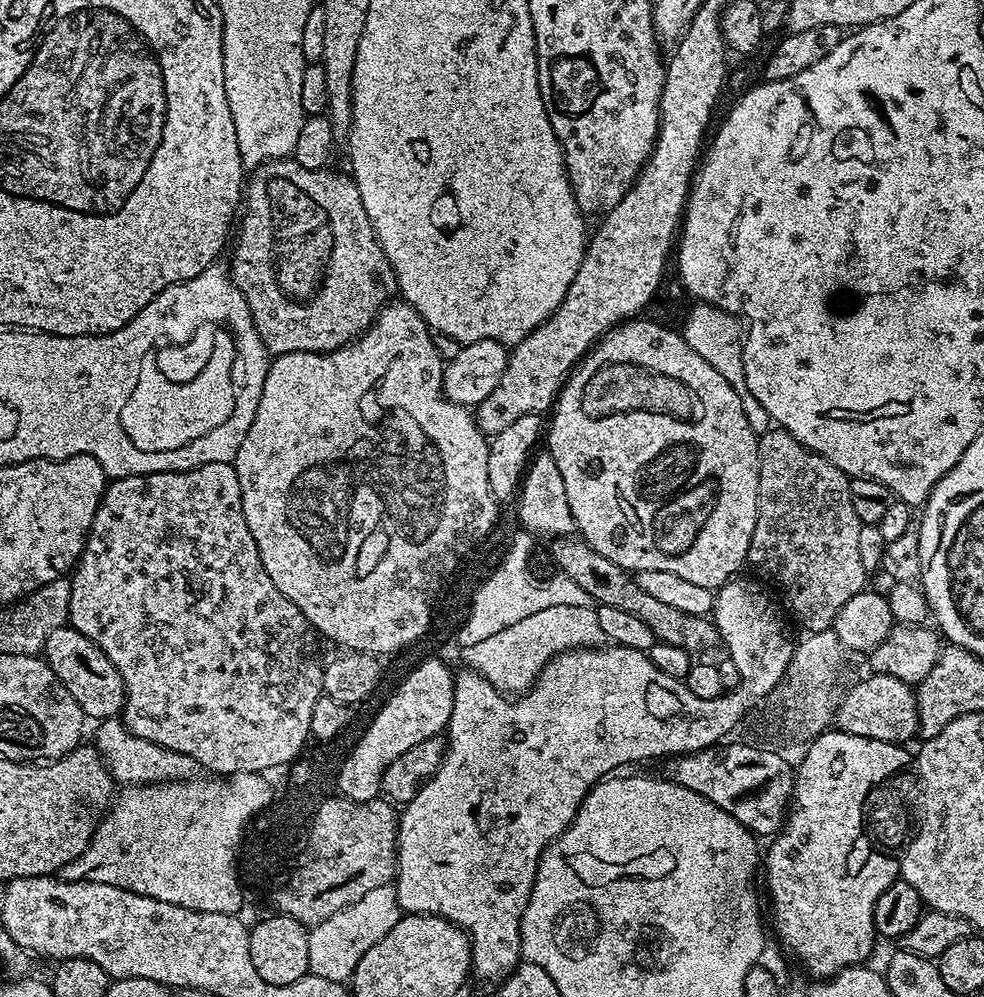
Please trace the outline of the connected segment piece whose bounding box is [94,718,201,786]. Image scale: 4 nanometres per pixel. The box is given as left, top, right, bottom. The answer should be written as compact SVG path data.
M123 719L102 720L95 725L96 740L94 747L104 759L104 765L112 773L113 781L124 786L135 786L149 782L171 782L173 780L194 780L201 771L199 762L186 754L178 754L174 750L166 750L154 742L146 742L146 738L138 738L128 732Z

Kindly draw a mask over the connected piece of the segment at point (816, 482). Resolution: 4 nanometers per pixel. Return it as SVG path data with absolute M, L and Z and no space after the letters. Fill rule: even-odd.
M776 426L771 430L763 433L759 437L760 445L758 446L758 510L756 511L756 525L754 534L750 538L750 550L748 551L747 563L753 564L758 571L764 576L769 576L774 583L780 587L780 592L784 595L784 604L788 607L788 612L801 624L805 633L814 633L831 629L832 622L838 610L854 598L854 594L865 591L866 573L862 566L862 558L858 555L858 534L861 530L860 519L858 514L854 514L854 502L850 502L850 478L838 466L834 466L826 458L822 458L816 452L810 451L802 442L798 442L785 432L783 428Z

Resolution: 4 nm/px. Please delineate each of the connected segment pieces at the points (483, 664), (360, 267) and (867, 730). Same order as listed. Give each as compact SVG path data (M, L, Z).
M550 606L546 610L538 610L535 614L530 614L527 618L522 618L522 622L514 622L514 626L506 626L506 630L498 630L498 634L490 634L482 642L463 645L464 660L471 671L476 672L490 686L494 686L505 694L523 694L528 691L536 682L536 677L541 670L548 665L548 661L553 660L559 652L571 652L578 648L590 648L600 646L605 643L602 634L602 626L598 626L598 614L596 608L586 606Z
M294 158L266 160L257 163L251 169L246 180L246 187L242 192L242 204L245 209L248 207L248 213L245 216L243 213L238 220L238 231L234 236L236 249L232 252L232 260L230 259L230 275L232 281L238 286L242 298L246 298L246 306L252 311L258 340L261 340L272 351L273 357L291 352L333 352L352 343L356 337L362 336L364 331L376 321L376 315L398 292L396 271L390 266L390 262L380 245L380 240L376 237L370 214L366 214L366 210L362 206L362 194L358 194L356 181L352 179L351 175L344 173L343 176L340 172L332 171L328 168L306 170L306 166L298 166L298 162Z
M868 674L848 693L839 697L835 707L834 724L846 734L874 738L882 742L903 745L917 733L916 699L913 689L896 678Z

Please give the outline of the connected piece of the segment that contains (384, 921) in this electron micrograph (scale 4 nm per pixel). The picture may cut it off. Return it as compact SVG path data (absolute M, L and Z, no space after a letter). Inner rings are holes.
M378 886L378 890L370 890L366 898L338 910L338 914L330 914L330 918L320 924L311 925L308 934L309 973L331 980L347 981L358 966L362 954L366 954L366 950L370 950L374 942L386 938L386 934L390 934L390 930L394 930L394 926L400 921L401 915L395 887Z

